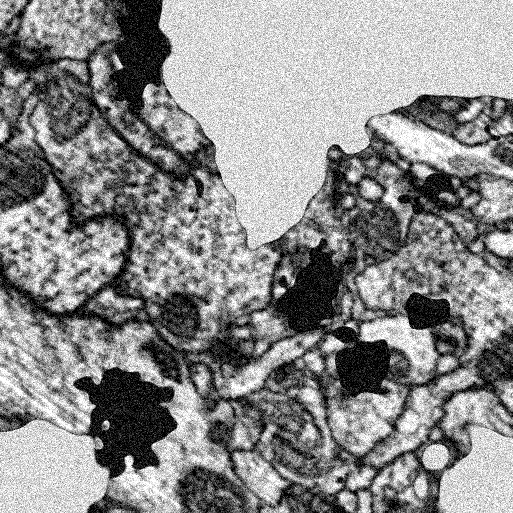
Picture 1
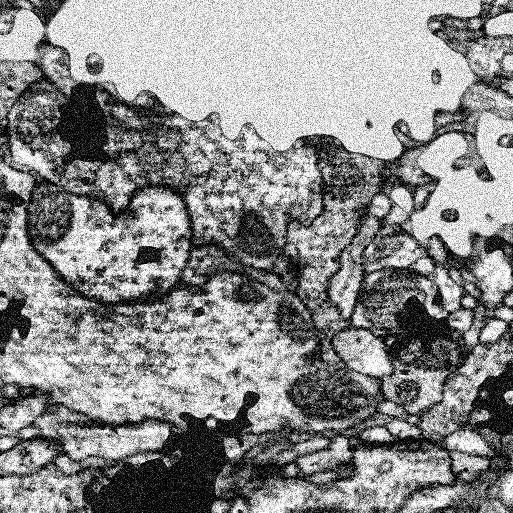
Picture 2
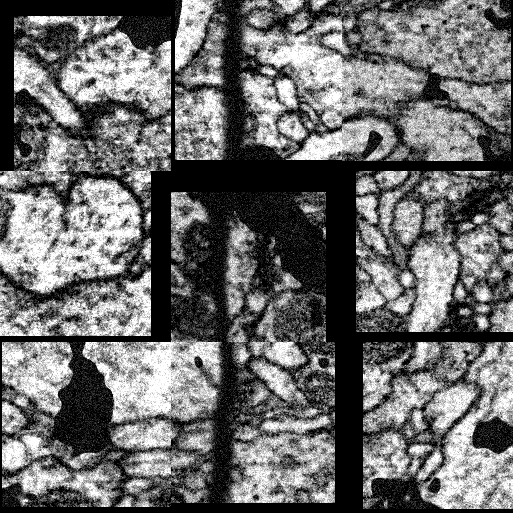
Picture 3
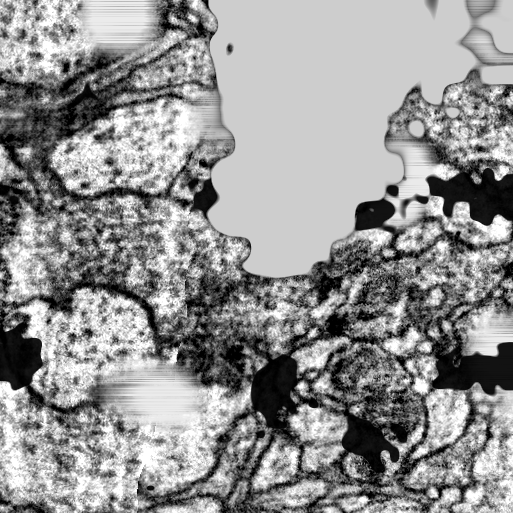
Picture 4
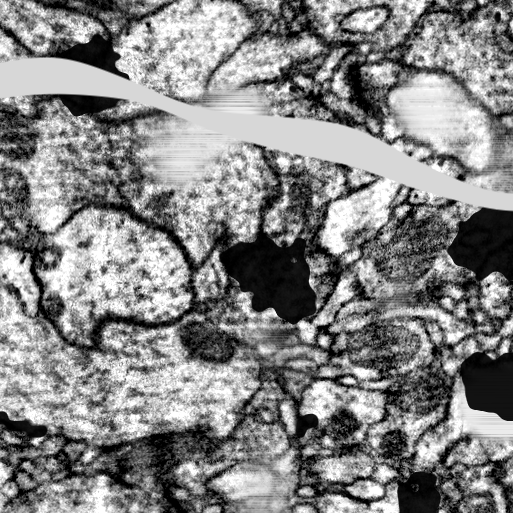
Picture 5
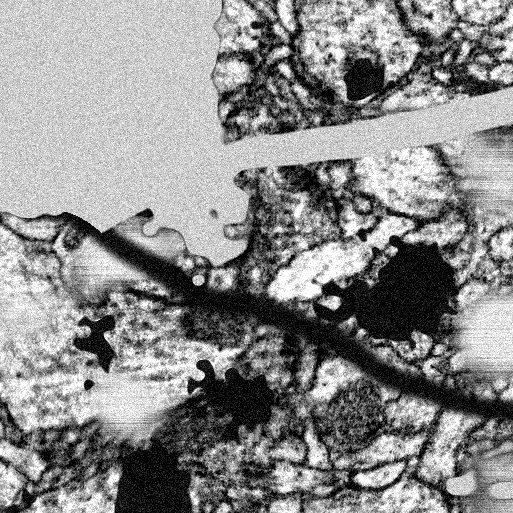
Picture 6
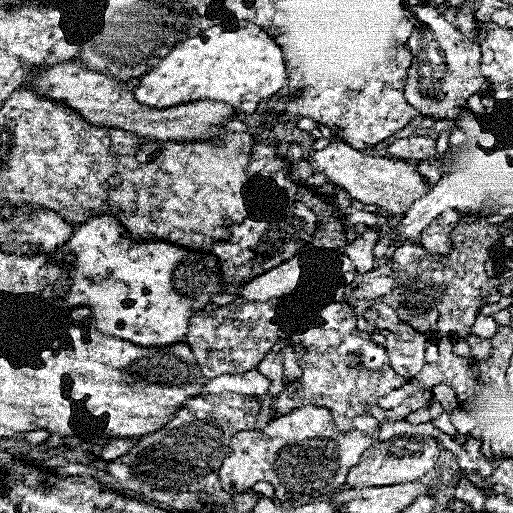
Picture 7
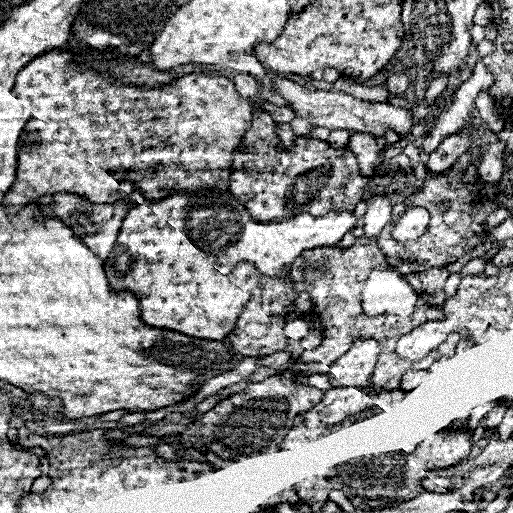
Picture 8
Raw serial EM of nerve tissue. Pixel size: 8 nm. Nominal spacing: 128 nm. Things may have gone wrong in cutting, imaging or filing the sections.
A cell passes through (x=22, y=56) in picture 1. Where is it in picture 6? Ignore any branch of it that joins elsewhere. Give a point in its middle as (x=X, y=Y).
(x=47, y=228)

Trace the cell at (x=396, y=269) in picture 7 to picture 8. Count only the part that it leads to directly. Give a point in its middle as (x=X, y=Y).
(x=457, y=224)

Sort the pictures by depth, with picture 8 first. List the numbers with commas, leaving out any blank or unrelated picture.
8, 7, 6, 5, 4, 3, 2, 1

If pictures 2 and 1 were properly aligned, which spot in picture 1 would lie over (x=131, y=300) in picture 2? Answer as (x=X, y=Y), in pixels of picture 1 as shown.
(x=45, y=289)

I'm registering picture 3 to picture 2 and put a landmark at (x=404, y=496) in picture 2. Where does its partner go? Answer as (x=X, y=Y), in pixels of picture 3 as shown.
(x=327, y=483)

